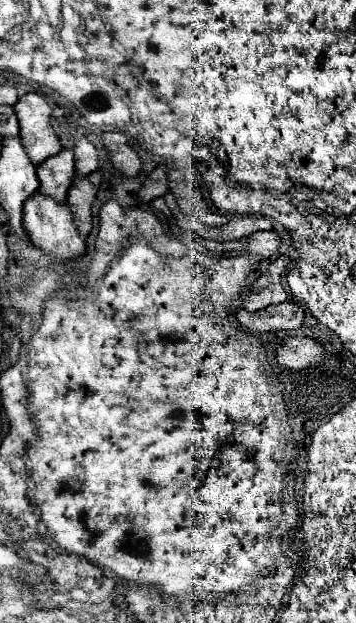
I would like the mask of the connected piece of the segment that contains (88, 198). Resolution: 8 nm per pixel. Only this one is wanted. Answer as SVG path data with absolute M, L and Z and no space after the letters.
M77 177L73 181L73 187L69 189L67 205L71 207L77 231L83 239L87 239L91 231L91 205L93 205L95 193L97 193L97 187L91 183L89 177Z

